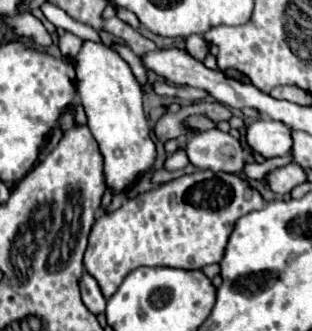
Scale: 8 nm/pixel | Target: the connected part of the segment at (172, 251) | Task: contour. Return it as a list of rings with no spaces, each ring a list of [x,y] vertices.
[[[212,171],[182,175],[128,199],[120,209],[102,215],[90,231],[84,267],[98,281],[102,295],[108,299],[138,265],[192,271],[210,263],[220,263],[234,223],[242,215],[262,207],[264,199],[260,193],[236,175]]]

